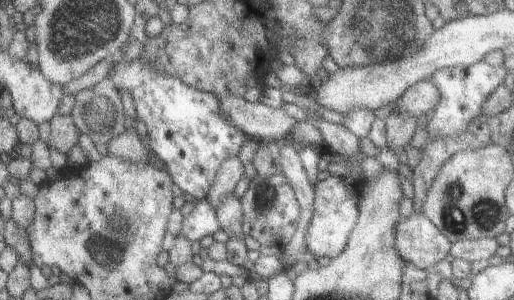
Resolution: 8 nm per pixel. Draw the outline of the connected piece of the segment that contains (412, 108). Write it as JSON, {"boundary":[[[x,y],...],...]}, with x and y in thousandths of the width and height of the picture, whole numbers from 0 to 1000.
{"boundary":[[[827,263],[800,283],[778,323],[772,323],[753,353],[739,353],[726,373],[728,393],[745,400],[753,377],[784,377],[794,390],[815,393],[821,383],[835,383],[854,337],[854,303],[837,263]]]}

